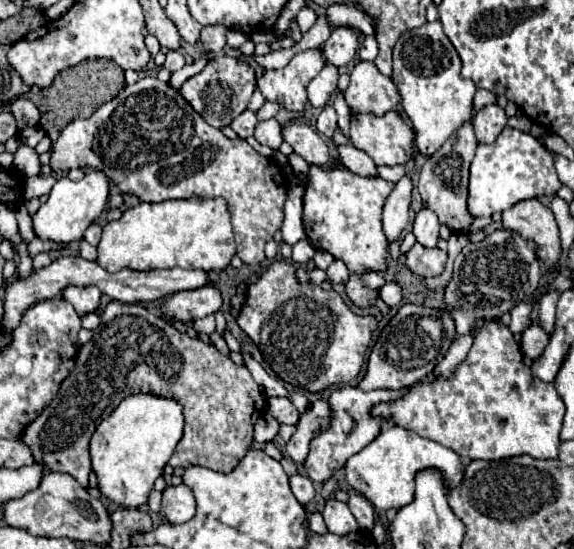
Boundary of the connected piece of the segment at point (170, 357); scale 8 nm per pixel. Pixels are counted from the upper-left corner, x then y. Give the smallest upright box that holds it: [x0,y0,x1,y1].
[21,301,265,487]

